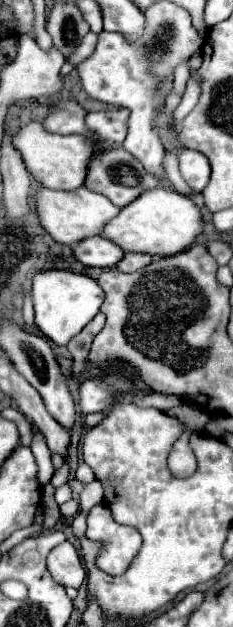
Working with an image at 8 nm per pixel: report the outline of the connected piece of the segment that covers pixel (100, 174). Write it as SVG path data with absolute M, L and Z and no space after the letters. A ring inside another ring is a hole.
M121 146L107 148L107 152L105 150L99 152L93 158L93 164L89 166L89 174L85 180L85 188L107 196L119 208L125 208L125 204L131 204L137 196L141 196L141 192L155 186L161 186L161 180L157 180L155 176L149 176L149 172L141 168L141 162L133 154L125 152Z

